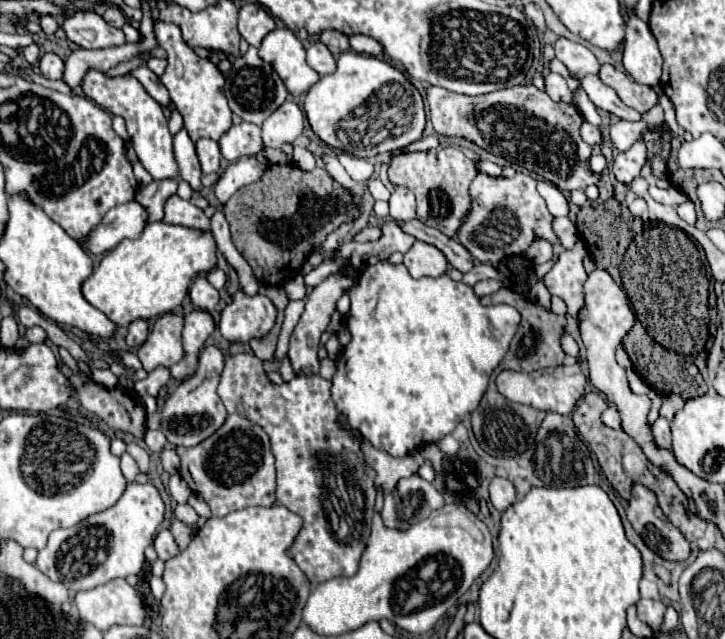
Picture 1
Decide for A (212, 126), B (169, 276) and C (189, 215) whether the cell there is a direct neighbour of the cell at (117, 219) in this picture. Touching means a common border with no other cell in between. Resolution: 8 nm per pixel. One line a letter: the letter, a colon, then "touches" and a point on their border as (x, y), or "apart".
A: apart
B: touches (124, 238)
C: apart

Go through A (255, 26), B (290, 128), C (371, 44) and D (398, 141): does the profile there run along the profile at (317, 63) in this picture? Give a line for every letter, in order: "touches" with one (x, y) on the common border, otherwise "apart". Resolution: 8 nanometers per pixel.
A: apart
B: apart
C: apart
D: touches (333, 71)

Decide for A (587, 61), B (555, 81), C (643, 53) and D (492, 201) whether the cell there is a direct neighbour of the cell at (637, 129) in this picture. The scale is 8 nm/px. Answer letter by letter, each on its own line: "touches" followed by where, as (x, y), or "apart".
A: apart
B: apart
C: apart
D: apart

